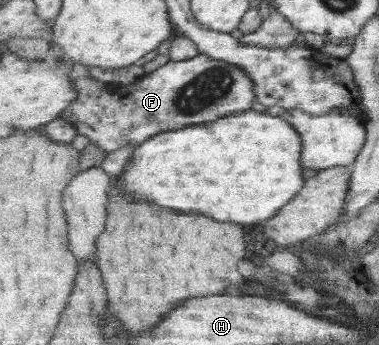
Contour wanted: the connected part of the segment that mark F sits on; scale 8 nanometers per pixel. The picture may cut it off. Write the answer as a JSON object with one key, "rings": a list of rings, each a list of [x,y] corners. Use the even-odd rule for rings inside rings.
{"rings":[[[199,54],[188,60],[169,60],[163,67],[146,73],[133,85],[106,84],[101,80],[88,78],[74,79],[78,96],[60,118],[73,123],[80,135],[97,144],[106,154],[120,147],[139,147],[154,135],[165,131],[177,131],[189,126],[199,126],[224,118],[227,115],[243,113],[256,102],[256,91],[252,77],[238,65],[223,63],[210,55]]]}

